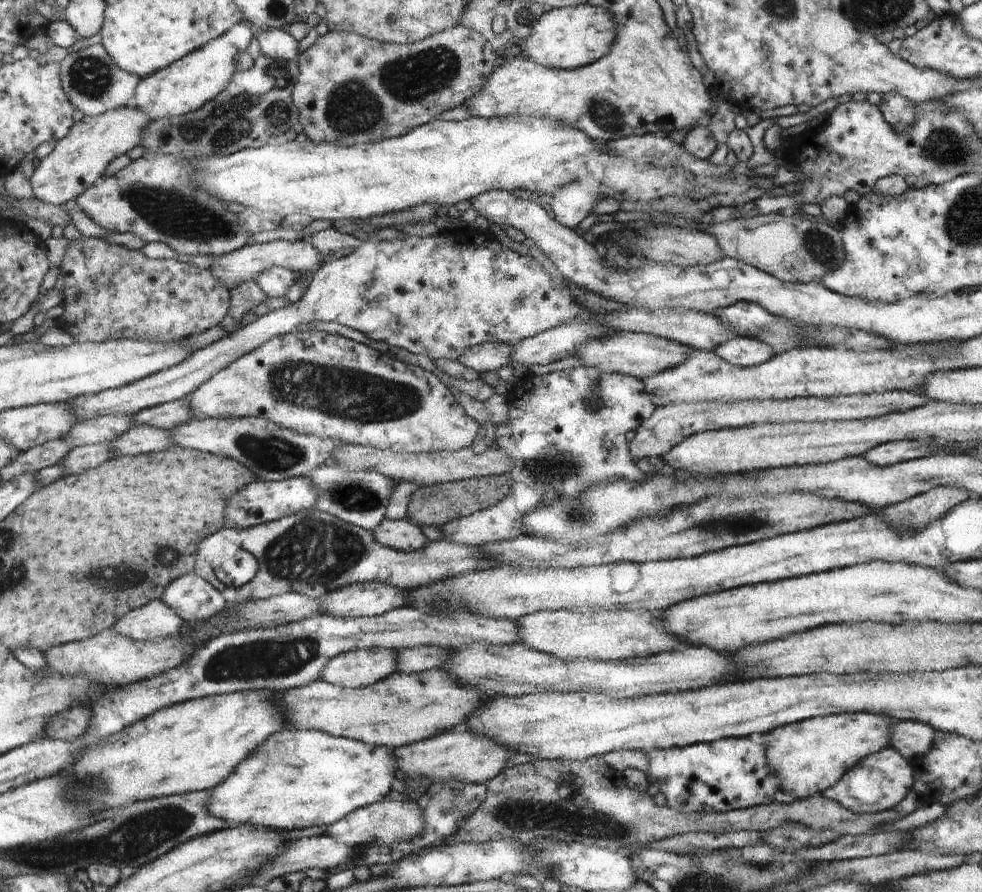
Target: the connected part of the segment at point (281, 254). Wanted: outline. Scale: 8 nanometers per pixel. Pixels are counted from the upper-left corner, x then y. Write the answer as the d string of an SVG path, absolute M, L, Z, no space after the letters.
M306 240L299 241L271 241L267 243L255 243L246 245L240 250L233 253L217 257L212 270L232 292L233 290L246 281L252 281L258 273L272 267L284 267L288 270L297 271L300 274L311 274L322 265L323 258L319 250L312 246L312 243Z

